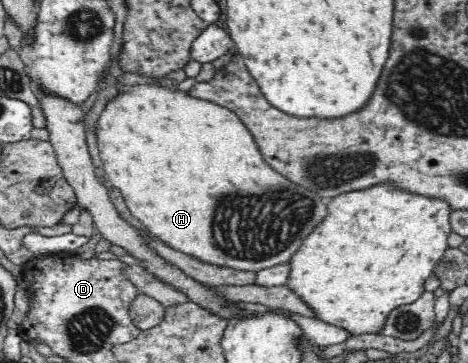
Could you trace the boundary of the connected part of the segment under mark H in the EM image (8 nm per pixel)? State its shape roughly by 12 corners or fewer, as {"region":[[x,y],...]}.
{"region":[[134,84],[100,175],[150,235],[256,271],[326,201],[229,108]]}

